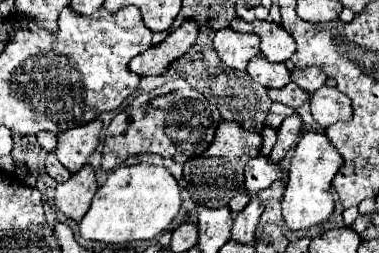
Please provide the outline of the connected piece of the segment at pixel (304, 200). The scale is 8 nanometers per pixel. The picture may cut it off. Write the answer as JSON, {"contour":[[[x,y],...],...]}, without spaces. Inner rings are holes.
{"contour":[[[314,131],[302,133],[292,157],[292,165],[288,169],[288,185],[282,199],[282,217],[288,229],[300,231],[330,219],[330,215],[334,213],[334,197],[330,193],[330,187],[340,165],[342,157],[334,149],[334,145],[326,139],[324,133]]]}

